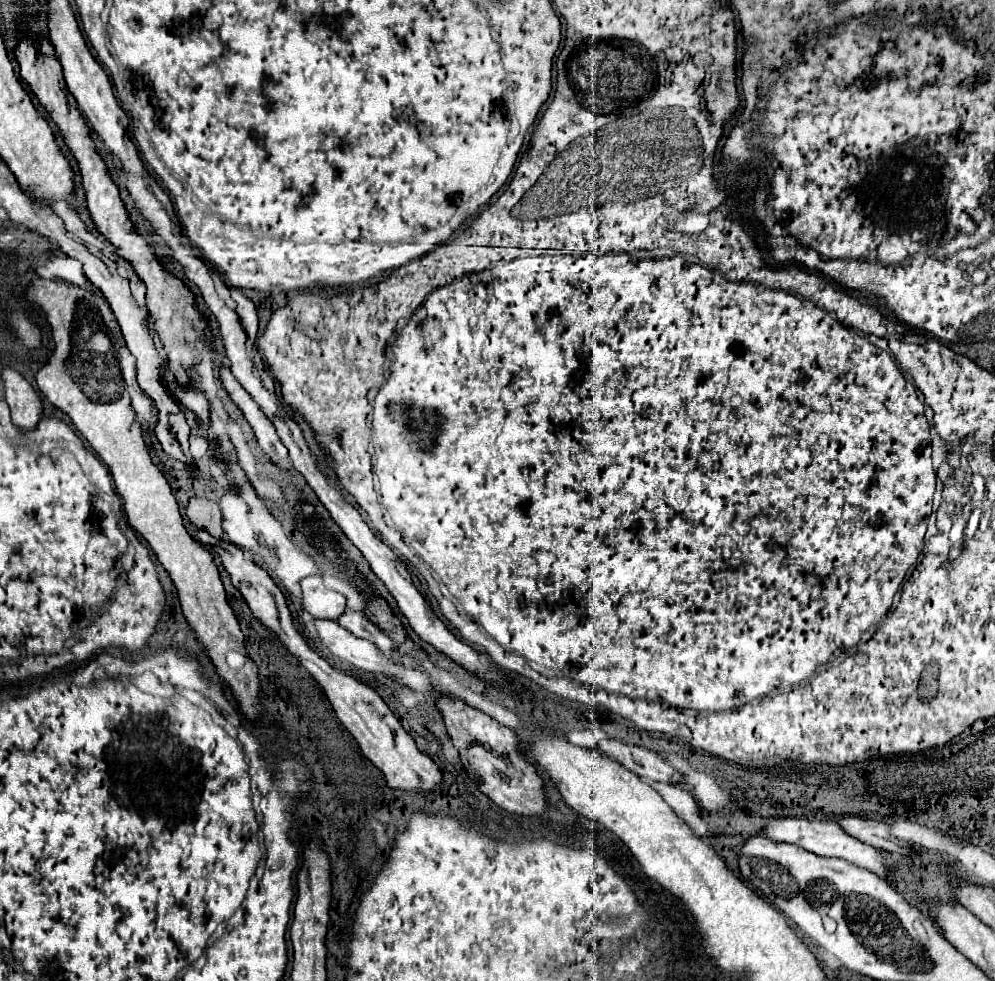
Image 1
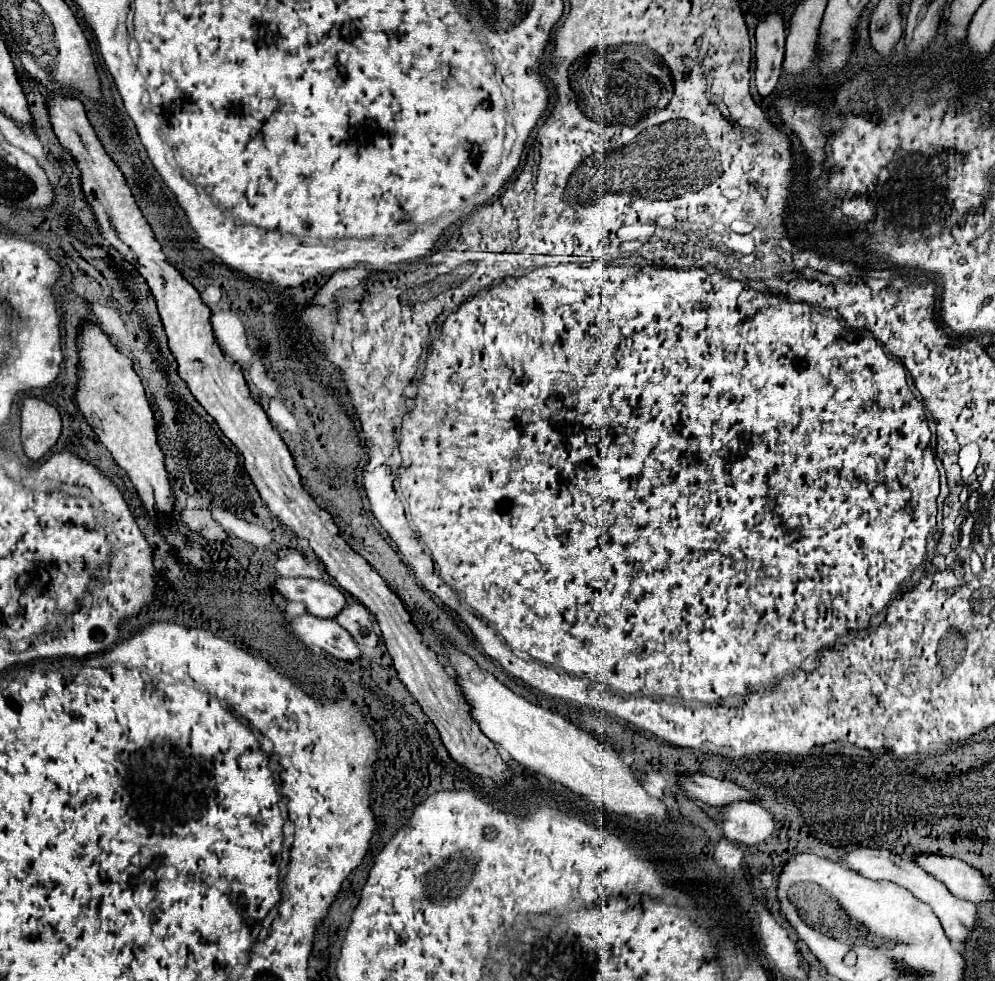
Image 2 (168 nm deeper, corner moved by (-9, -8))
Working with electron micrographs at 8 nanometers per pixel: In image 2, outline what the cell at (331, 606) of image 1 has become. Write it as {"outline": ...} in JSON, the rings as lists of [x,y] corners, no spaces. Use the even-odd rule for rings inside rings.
{"outline":[[[280,577],[274,581],[274,589],[290,601],[306,605],[308,613],[314,617],[336,617],[346,605],[342,591],[326,581],[316,581],[308,577]]]}

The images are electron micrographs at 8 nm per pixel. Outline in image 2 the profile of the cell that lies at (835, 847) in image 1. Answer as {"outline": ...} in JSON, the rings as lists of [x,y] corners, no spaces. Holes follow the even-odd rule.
{"outline":[[[858,847],[858,849],[850,851],[844,859],[840,859],[840,865],[848,867],[848,869],[864,875],[864,877],[870,877],[870,879],[876,879],[876,881],[892,881],[892,883],[908,889],[914,897],[918,897],[920,901],[924,901],[932,907],[932,911],[938,917],[938,921],[942,923],[948,939],[958,943],[958,945],[966,943],[966,939],[970,937],[970,933],[976,925],[976,905],[974,903],[954,897],[942,881],[938,881],[934,875],[926,873],[922,867],[918,867],[914,861],[910,861],[906,857],[898,857],[892,851],[884,851],[884,849]]]}

